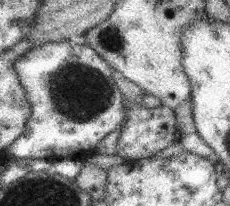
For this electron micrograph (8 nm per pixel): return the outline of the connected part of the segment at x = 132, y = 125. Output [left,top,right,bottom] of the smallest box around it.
[110,66,179,161]

